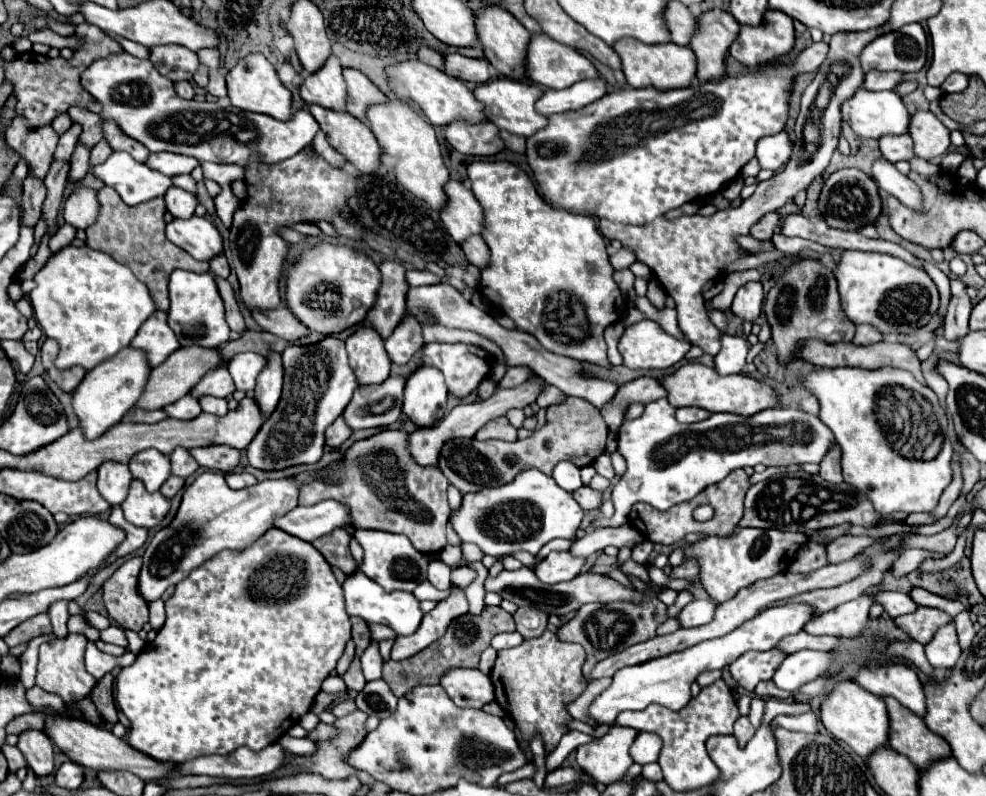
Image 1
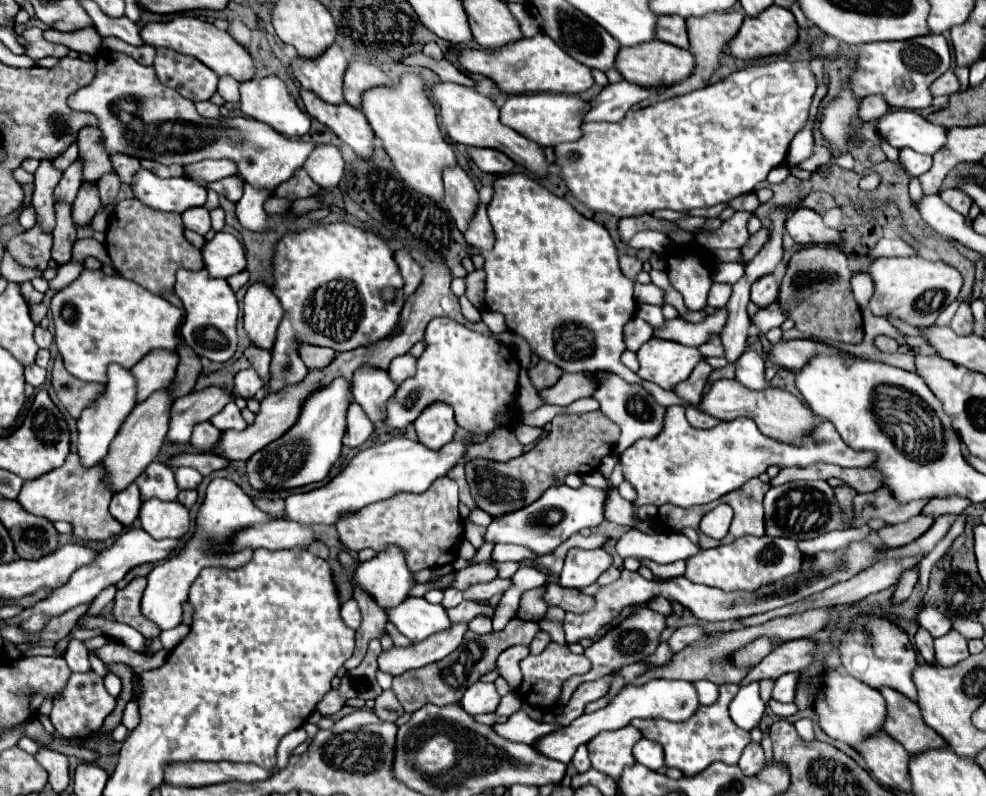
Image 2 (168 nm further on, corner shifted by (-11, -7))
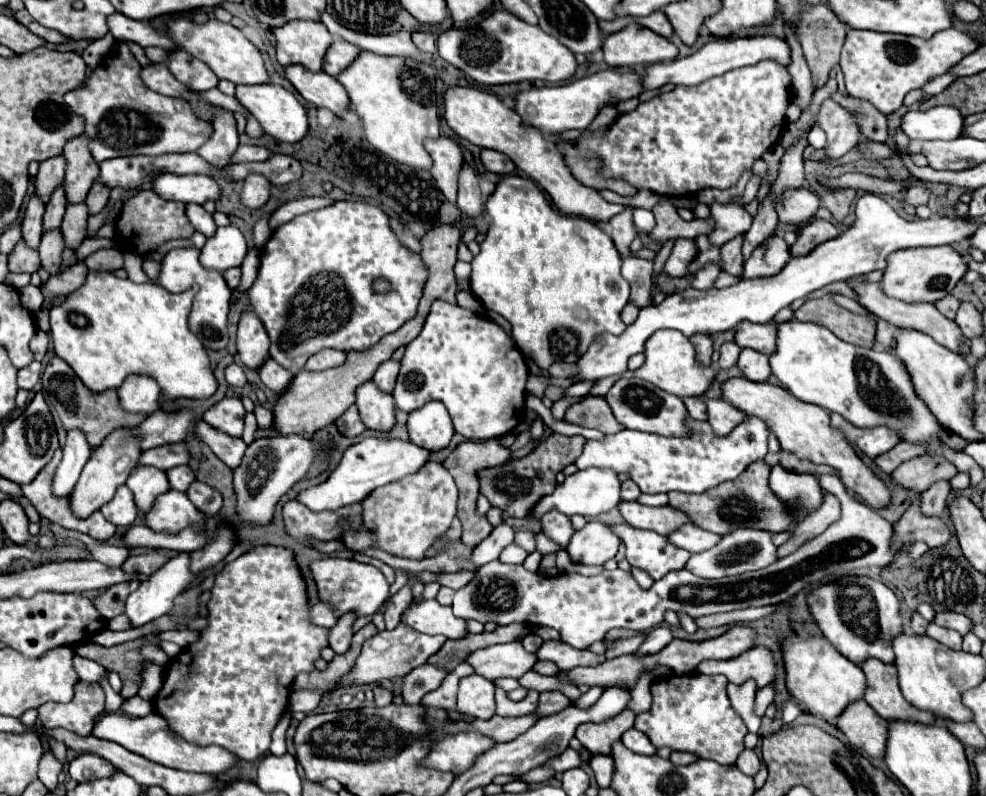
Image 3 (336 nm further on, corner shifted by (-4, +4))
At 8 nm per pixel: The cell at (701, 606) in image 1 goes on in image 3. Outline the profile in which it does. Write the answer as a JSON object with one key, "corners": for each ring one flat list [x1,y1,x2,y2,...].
{"corners":[[661,625,661,627,655,627,647,637,645,637,645,641,641,643,641,647,635,651,635,655,655,655,655,653,659,653,669,641,673,639,673,635,671,635,671,631,669,631,669,627,665,627,665,625]]}

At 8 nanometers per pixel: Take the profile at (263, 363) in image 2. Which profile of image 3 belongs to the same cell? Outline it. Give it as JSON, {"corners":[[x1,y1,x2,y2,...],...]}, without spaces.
{"corners":[[271,359,269,363,265,363,265,367,261,367,259,377,261,377,263,385,269,387,275,395,283,395,289,389,295,375,293,375,293,371,287,371,285,367,281,367,279,363,275,363]]}

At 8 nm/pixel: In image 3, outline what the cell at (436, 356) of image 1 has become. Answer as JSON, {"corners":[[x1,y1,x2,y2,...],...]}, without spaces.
{"corners":[[435,301,423,331,405,347,405,365,393,391,397,409,411,413,429,401,441,401,459,435,487,441,511,433,525,421,527,363,513,339,491,319,447,301]]}

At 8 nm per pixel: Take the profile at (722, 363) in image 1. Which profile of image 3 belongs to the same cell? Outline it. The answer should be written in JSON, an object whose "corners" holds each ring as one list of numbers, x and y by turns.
{"corners":[[741,349,737,367,745,373,749,381,767,381,771,377,769,357,753,349]]}

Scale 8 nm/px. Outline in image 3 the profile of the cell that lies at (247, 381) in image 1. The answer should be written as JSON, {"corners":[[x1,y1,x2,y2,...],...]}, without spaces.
{"corners":[[231,363,227,369,225,369,225,379,231,387,243,387,247,383,247,377,245,377,245,371,241,365,237,363]]}

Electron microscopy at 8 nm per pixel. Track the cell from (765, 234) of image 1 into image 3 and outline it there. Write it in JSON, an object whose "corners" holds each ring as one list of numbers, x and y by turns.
{"corners":[[741,235,727,241,721,247,721,271,733,275,733,277,741,277,743,275,743,257,741,257]]}

